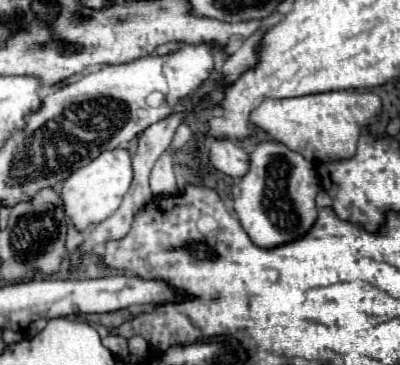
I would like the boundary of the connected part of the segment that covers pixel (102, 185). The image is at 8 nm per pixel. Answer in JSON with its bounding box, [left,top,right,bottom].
[61,148,133,232]

